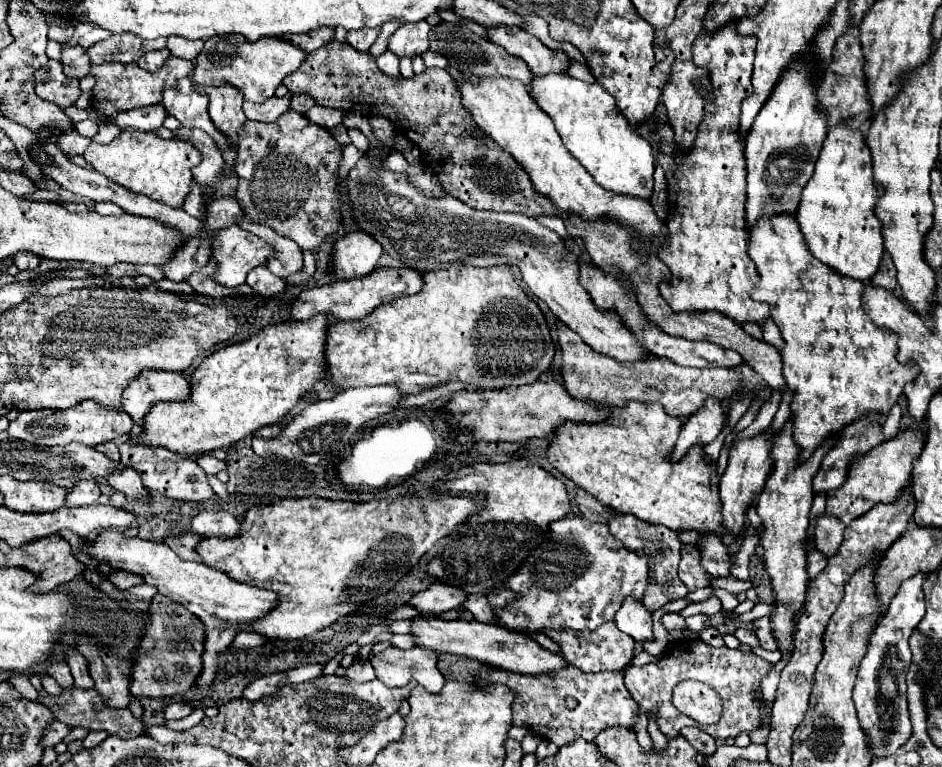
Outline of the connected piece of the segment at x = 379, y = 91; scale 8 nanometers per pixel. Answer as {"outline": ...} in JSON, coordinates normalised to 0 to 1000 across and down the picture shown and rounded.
{"outline":[[[352,51],[344,61],[331,66],[327,72],[327,77],[321,82],[321,87],[316,87],[316,93],[312,93],[310,98],[306,98],[306,103],[301,103],[301,111],[310,121],[331,124],[335,129],[335,134],[346,137],[346,140],[365,142],[369,147],[374,145],[374,147],[384,147],[384,150],[397,147],[397,150],[408,150],[408,153],[416,155],[416,160],[423,166],[423,173],[429,173],[429,179],[433,179],[437,186],[442,186],[448,197],[452,197],[456,202],[454,218],[456,218],[456,223],[463,226],[463,231],[467,233],[471,246],[480,257],[488,259],[490,265],[495,265],[501,272],[548,275],[548,278],[556,278],[561,283],[590,278],[590,270],[586,270],[586,265],[582,265],[582,259],[577,259],[577,254],[565,249],[565,239],[563,239],[561,228],[544,207],[544,202],[539,202],[535,194],[531,194],[531,189],[527,184],[522,184],[514,171],[510,171],[510,166],[501,155],[501,147],[490,137],[490,124],[484,116],[484,106],[480,103],[480,98],[473,90],[452,90],[450,95],[439,98],[435,103],[412,100],[401,90],[397,72],[378,66],[369,56],[361,56],[361,53]]]}

